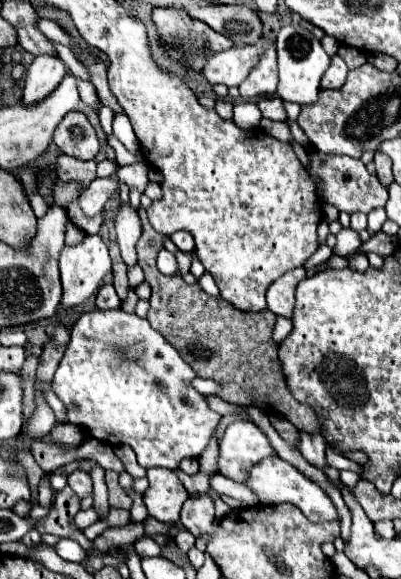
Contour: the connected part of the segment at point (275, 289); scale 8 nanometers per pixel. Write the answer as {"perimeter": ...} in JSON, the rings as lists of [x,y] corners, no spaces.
{"perimeter":[[[298,267],[288,271],[286,275],[282,275],[278,281],[274,281],[268,289],[268,309],[280,317],[292,317],[292,309],[294,309],[294,291],[298,281],[302,281],[306,277],[306,269]]]}

